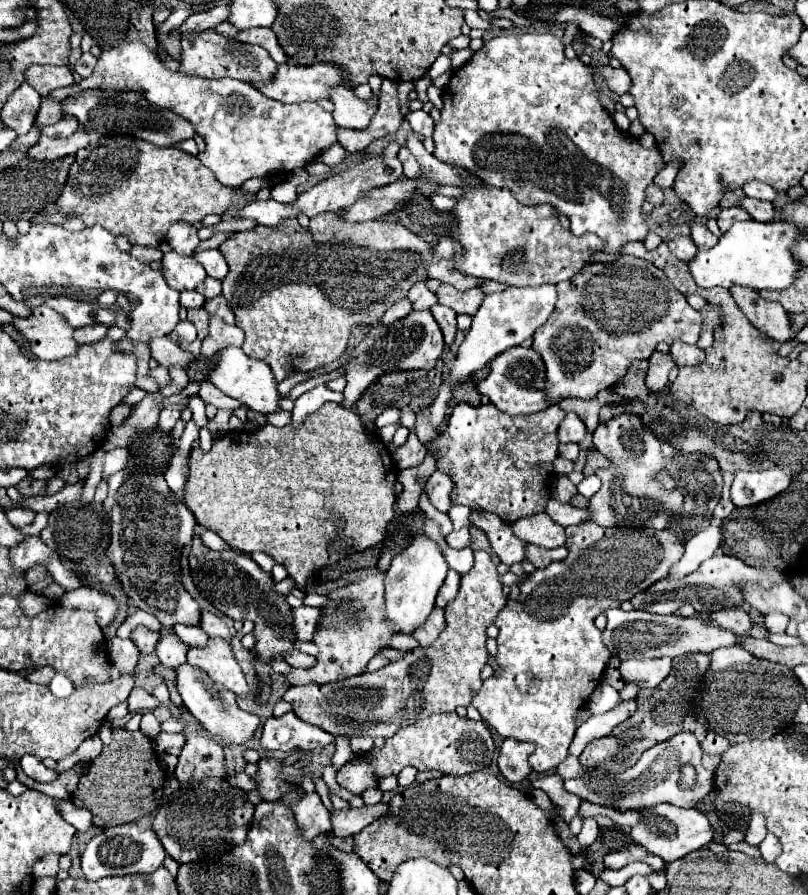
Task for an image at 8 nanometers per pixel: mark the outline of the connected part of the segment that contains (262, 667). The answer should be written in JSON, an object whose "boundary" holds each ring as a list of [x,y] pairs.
{"boundary":[[[194,536],[192,554],[190,554],[190,568],[192,580],[200,594],[212,602],[222,614],[230,616],[232,620],[252,620],[256,624],[256,644],[252,648],[256,656],[256,676],[260,680],[260,692],[256,702],[264,706],[270,698],[270,674],[272,674],[272,660],[284,660],[284,656],[294,648],[296,634],[292,632],[292,608],[286,602],[286,596],[276,594],[274,580],[270,572],[264,572],[250,554],[242,554],[236,550],[228,552],[214,552],[206,548],[200,536]]]}

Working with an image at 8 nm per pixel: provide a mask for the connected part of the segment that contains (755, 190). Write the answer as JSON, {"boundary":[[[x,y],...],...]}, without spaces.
{"boundary":[[[758,180],[744,184],[742,190],[744,190],[746,196],[756,198],[756,200],[768,200],[768,202],[772,202],[776,198],[776,190],[772,186],[768,186],[768,184],[764,184],[764,182],[758,182]]]}

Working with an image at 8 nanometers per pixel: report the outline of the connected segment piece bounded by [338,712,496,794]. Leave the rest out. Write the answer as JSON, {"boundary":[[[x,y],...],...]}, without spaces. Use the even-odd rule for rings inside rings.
{"boundary":[[[456,712],[434,714],[430,718],[418,720],[412,726],[400,728],[392,738],[386,740],[382,750],[374,748],[368,754],[358,756],[342,770],[338,770],[338,784],[354,794],[362,794],[366,788],[376,788],[378,780],[390,774],[400,774],[402,768],[414,766],[420,772],[438,770],[442,774],[470,774],[478,772],[492,762],[494,740],[484,722],[474,722],[470,718],[460,718]]]}

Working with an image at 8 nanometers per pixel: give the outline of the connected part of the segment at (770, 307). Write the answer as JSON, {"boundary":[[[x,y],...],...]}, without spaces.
{"boundary":[[[732,286],[730,294],[738,308],[746,314],[750,324],[758,328],[764,336],[776,342],[792,340],[792,324],[782,304],[762,300],[756,290],[742,286]]]}

